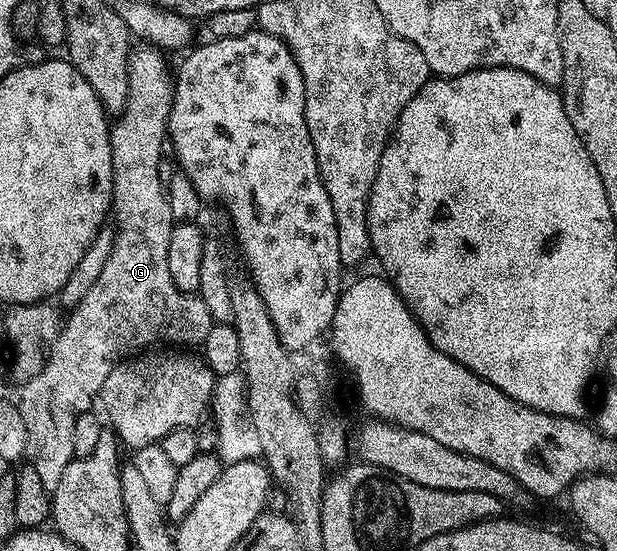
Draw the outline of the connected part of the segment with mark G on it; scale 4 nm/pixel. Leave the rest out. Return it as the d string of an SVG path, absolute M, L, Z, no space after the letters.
M138 46L131 51L130 54L130 65L128 66L128 98L126 99L126 105L124 106L124 110L122 113L117 117L118 121L113 121L111 130L110 130L110 145L112 146L112 178L114 179L114 199L112 201L112 212L113 215L116 217L118 215L118 224L116 223L116 231L114 234L114 245L112 246L112 254L108 254L108 262L104 262L104 271L100 273L100 278L96 278L96 282L92 282L92 290L88 290L88 294L84 294L84 298L80 298L80 302L76 305L73 305L69 309L68 315L65 317L62 331L59 332L58 337L56 338L56 342L53 344L53 346L50 348L49 354L46 356L46 365L43 366L42 372L40 374L36 374L36 378L32 378L28 381L27 384L21 385L20 391L22 391L22 400L19 399L17 401L18 409L20 410L20 414L24 418L24 430L28 430L28 442L26 443L26 455L25 459L28 461L28 467L30 467L32 470L36 470L37 477L40 478L40 482L44 484L46 489L53 490L53 488L58 485L60 482L60 477L64 475L64 470L67 468L67 466L70 465L71 460L75 459L74 451L72 450L72 426L76 426L76 418L80 418L80 414L84 414L85 412L91 411L95 406L93 404L96 404L96 401L99 399L100 393L102 391L102 387L104 386L104 378L108 378L108 374L112 374L112 370L117 364L122 363L123 360L141 353L143 350L149 349L151 346L157 345L154 344L157 342L157 340L167 340L167 345L170 346L190 346L186 344L195 344L195 346L201 345L203 341L206 339L206 335L208 334L208 330L210 329L210 325L212 323L210 319L210 315L208 314L208 306L204 306L204 302L201 300L201 298L196 294L191 294L189 292L182 292L179 290L179 288L176 286L176 282L172 282L172 274L168 274L168 242L170 241L170 235L172 234L172 230L174 229L175 223L176 223L176 213L171 208L170 204L170 197L168 195L168 188L167 185L164 183L164 176L162 180L162 144L163 148L164 145L167 143L168 137L166 135L166 119L170 117L170 102L172 99L172 82L170 77L168 78L166 74L166 60L161 51L157 47L151 47L151 46Z

